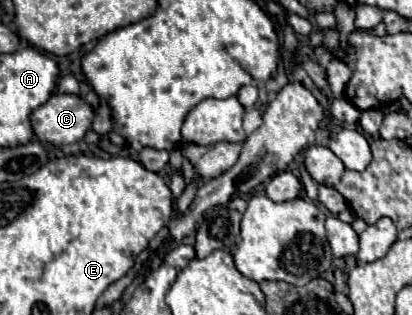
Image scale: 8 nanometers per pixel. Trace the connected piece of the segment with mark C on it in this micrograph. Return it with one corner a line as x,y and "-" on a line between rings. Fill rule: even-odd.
53,93
47,103
39,105
31,113
31,127
35,137
41,143
51,143
51,145
67,145
81,141
83,135
91,129
91,119
93,119
93,109
79,99
77,95
63,95
63,93

